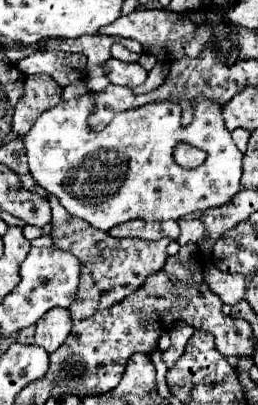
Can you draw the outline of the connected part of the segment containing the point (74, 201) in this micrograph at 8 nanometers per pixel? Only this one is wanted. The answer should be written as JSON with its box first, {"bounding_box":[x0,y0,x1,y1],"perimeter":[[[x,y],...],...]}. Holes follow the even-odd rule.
{"bounding_box":[20,92,242,232],"perimeter":[[[86,92],[72,100],[62,100],[54,108],[46,110],[46,114],[40,114],[28,134],[20,136],[26,156],[28,156],[28,168],[32,178],[38,186],[42,186],[46,192],[54,194],[62,206],[76,218],[82,218],[90,222],[94,228],[108,232],[112,226],[118,226],[122,222],[140,218],[146,222],[156,220],[178,220],[184,214],[190,212],[202,212],[208,208],[218,208],[228,204],[238,192],[240,192],[240,176],[242,176],[242,152],[236,148],[236,144],[230,138],[230,132],[226,130],[220,106],[198,98],[198,110],[192,120],[192,124],[182,126],[180,118],[180,106],[172,100],[168,102],[156,102],[146,104],[134,110],[118,112],[110,124],[100,130],[92,132],[88,126],[88,118],[94,110],[94,94]],[[176,142],[188,142],[196,148],[202,148],[208,152],[208,158],[202,166],[196,170],[184,170],[172,160],[172,144]]]}

